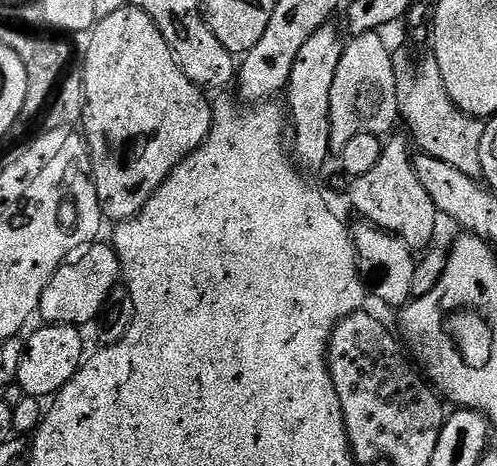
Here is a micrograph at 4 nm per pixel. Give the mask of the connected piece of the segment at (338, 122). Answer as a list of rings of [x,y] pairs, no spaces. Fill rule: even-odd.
[[[381,33],[356,34],[345,43],[340,56],[340,68],[336,68],[336,80],[332,80],[332,108],[330,109],[330,148],[337,152],[338,162],[347,174],[347,179],[353,180],[365,176],[376,165],[382,155],[381,137],[374,134],[390,136],[395,133],[400,117],[397,108],[396,72],[393,71],[393,53],[391,47],[386,47]]]

